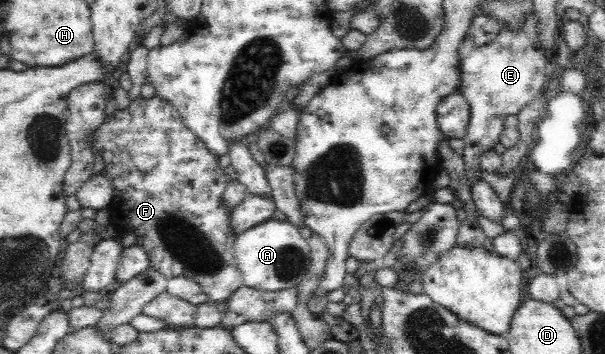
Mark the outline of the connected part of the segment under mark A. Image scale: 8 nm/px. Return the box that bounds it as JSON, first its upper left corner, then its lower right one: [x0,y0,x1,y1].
[233,219,311,292]

